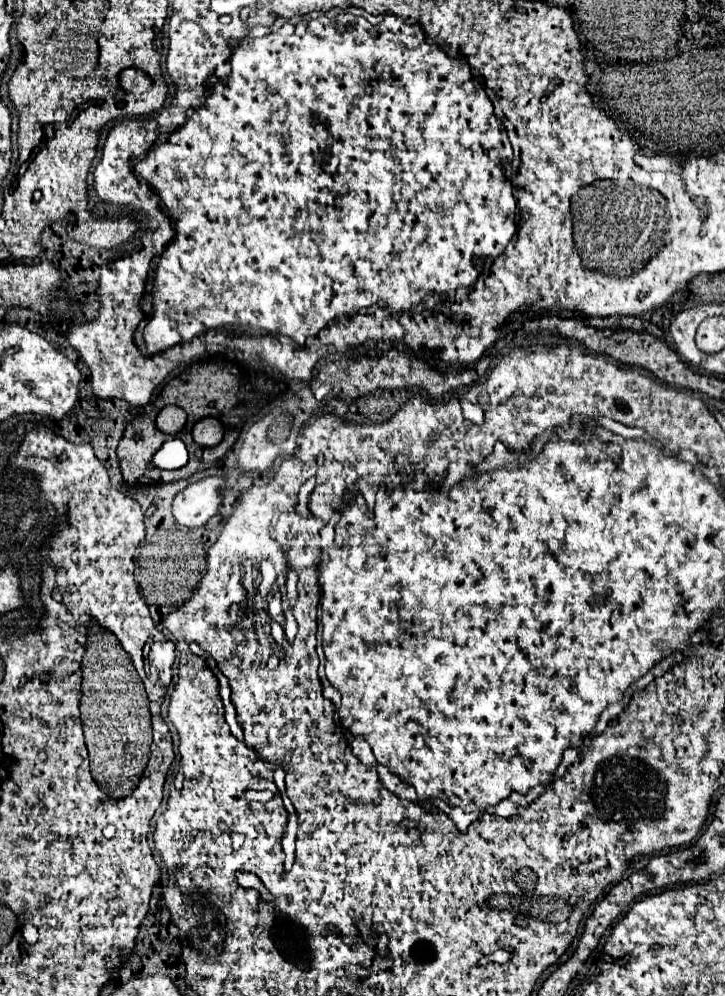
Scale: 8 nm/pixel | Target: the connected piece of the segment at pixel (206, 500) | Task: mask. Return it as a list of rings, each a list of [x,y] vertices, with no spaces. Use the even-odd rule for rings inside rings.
[[[212,476],[212,478],[202,478],[182,492],[176,494],[174,498],[174,520],[182,526],[188,528],[200,528],[204,526],[218,510],[222,498],[220,498],[220,488],[224,486],[222,476]]]

